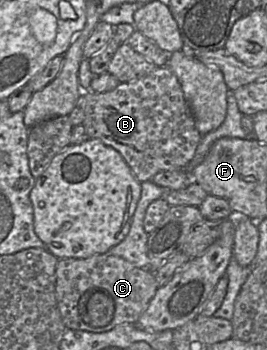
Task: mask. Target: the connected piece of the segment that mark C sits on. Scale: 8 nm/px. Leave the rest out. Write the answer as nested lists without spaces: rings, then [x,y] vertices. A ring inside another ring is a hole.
[[[111,254],[93,255],[86,259],[63,258],[56,266],[56,301],[67,329],[103,333],[124,323],[136,324],[147,309],[158,286],[154,273],[148,269],[136,267],[131,262]]]

